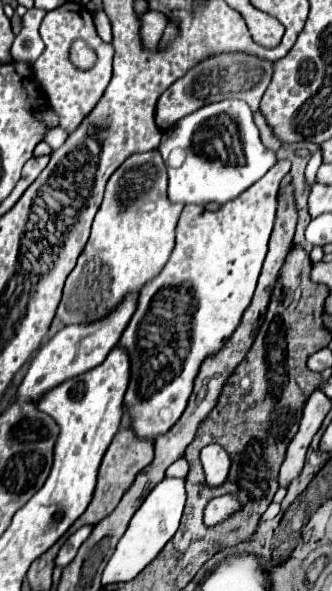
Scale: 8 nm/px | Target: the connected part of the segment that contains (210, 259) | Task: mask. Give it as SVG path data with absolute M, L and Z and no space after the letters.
M278 159L262 179L258 179L236 199L220 205L216 211L208 211L202 205L184 207L176 227L176 247L172 249L172 255L158 273L158 277L154 277L150 285L142 287L138 309L118 343L130 353L132 379L124 397L124 405L126 413L132 419L132 429L138 437L156 439L156 435L166 433L180 419L192 395L194 379L200 371L202 361L210 353L218 351L238 327L242 313L250 305L256 289L262 261L268 251L268 239L274 227L278 187L288 171L290 161Z

